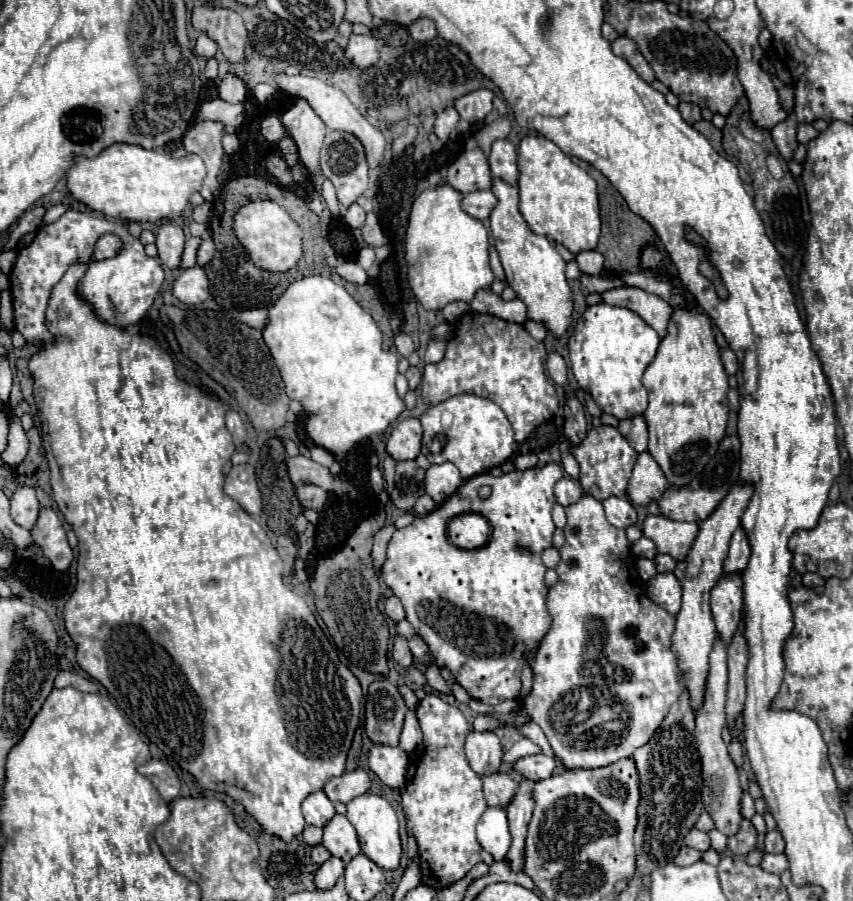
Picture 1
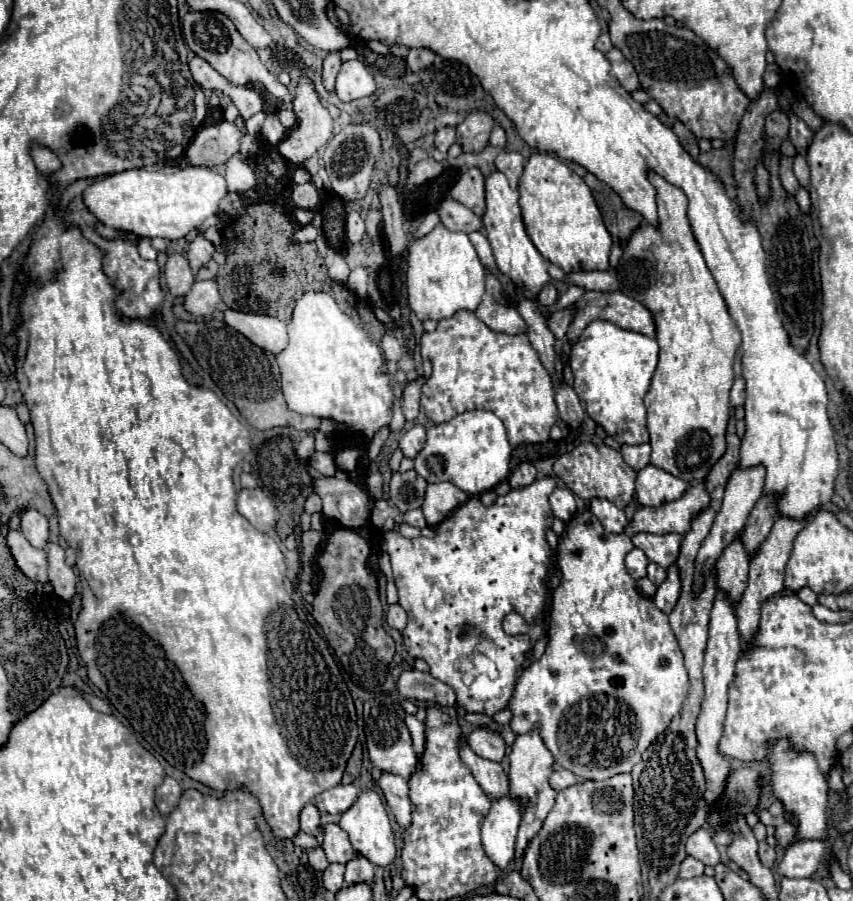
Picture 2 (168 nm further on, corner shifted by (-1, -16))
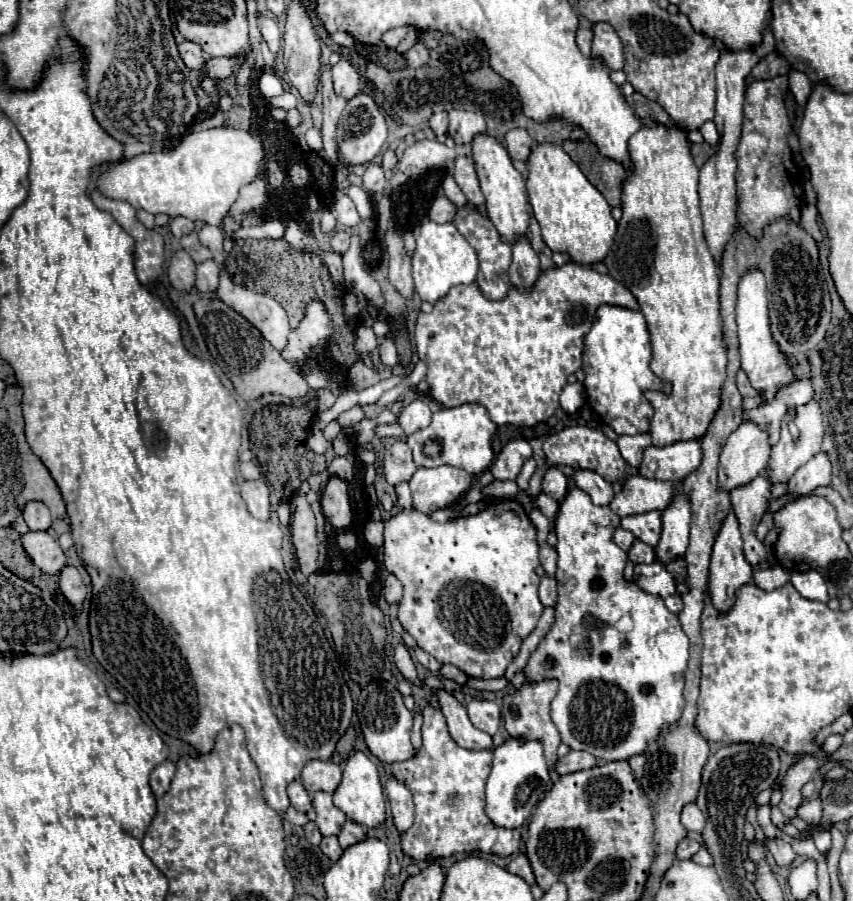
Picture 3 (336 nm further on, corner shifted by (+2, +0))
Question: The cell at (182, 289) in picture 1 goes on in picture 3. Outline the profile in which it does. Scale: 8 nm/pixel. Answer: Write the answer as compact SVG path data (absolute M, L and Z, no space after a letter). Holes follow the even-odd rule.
M206 260L196 268L196 288L200 292L214 292L218 288L220 266L214 260Z

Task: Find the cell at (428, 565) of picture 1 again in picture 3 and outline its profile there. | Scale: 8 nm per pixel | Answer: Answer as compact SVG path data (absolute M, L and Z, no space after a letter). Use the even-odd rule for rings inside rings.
M498 500L488 504L484 510L480 510L478 514L472 516L458 516L452 518L444 524L440 522L432 522L426 514L410 508L410 510L400 510L398 514L390 516L384 522L384 566L402 582L404 586L404 596L400 600L400 610L398 610L398 620L402 624L402 628L412 634L418 642L418 646L432 654L440 664L454 664L456 668L460 668L466 676L470 678L478 678L478 680L492 680L492 678L500 678L504 676L508 664L512 662L512 658L518 654L518 648L522 644L522 640L536 628L544 606L538 600L538 584L540 578L536 574L536 566L540 566L538 560L538 544L536 544L536 528L530 522L524 506L518 500Z

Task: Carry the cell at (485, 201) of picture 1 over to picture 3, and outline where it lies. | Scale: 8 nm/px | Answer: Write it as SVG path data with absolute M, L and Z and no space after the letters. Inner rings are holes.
M440 194L440 196L436 196L436 200L432 202L428 216L430 216L432 220L436 220L438 224L452 222L454 216L456 216L456 206L454 206L444 194Z

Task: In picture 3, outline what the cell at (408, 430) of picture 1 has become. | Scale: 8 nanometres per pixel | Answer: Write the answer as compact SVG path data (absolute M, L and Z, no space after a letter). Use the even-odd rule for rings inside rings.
M414 400L414 402L410 402L408 406L402 408L402 412L398 416L398 424L404 428L404 432L408 436L412 432L426 428L430 424L430 416L432 416L430 408L424 402Z

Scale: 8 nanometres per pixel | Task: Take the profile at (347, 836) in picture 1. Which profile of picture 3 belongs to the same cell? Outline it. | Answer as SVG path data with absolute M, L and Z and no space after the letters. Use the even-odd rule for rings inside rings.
M316 792L312 804L314 804L316 816L318 816L316 824L322 832L322 836L338 836L340 828L346 822L346 814L332 804L332 794Z

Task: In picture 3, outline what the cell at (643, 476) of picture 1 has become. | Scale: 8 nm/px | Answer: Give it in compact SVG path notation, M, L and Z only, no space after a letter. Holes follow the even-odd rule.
M700 440L676 442L664 448L650 446L644 450L644 460L638 472L648 480L680 482L700 466L700 460L702 460Z

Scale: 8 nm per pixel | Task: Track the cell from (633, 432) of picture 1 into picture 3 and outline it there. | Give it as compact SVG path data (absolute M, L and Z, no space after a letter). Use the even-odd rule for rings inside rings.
M646 432L646 434L636 434L636 436L620 436L620 438L616 440L616 444L618 444L618 448L620 448L622 458L624 458L630 466L638 468L644 450L652 444L652 436L650 436L648 432Z

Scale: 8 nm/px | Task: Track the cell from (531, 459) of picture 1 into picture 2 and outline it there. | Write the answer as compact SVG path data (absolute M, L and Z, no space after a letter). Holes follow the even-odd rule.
M521 462L509 476L509 486L511 488L523 488L527 484L531 484L537 476L537 470L531 462Z

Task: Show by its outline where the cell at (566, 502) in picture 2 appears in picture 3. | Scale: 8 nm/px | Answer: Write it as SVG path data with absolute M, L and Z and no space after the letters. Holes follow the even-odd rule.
M550 468L542 480L542 490L556 502L562 502L568 492L568 478L558 468Z

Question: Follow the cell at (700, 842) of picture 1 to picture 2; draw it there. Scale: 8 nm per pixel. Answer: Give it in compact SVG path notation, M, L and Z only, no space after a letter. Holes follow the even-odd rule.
M699 828L687 838L687 854L709 866L719 864L719 852L707 828Z

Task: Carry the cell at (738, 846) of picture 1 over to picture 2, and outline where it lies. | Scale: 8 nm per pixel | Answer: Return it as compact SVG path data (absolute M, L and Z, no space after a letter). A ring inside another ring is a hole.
M761 842L761 844L759 844L759 856L761 856L761 862L763 862L765 866L769 866L769 868L773 868L773 866L775 866L777 852L775 852L775 848L771 848L769 844L765 844L765 842Z

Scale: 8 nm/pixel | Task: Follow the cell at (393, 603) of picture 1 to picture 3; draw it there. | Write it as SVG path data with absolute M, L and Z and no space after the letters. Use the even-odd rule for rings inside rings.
M390 574L386 578L384 592L386 592L386 602L388 604L398 604L402 600L402 584L400 584L400 580L396 580L396 576Z

